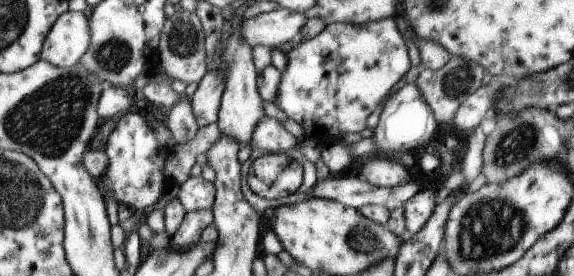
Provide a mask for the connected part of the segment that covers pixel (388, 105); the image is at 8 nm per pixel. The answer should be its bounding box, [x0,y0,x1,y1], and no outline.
[372,84,436,157]

